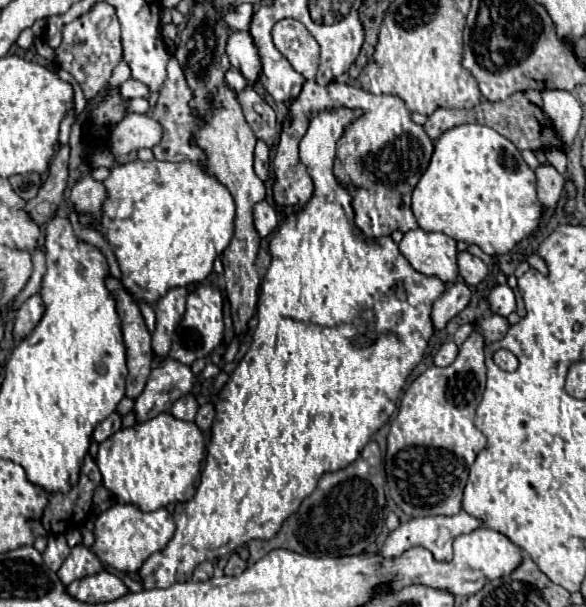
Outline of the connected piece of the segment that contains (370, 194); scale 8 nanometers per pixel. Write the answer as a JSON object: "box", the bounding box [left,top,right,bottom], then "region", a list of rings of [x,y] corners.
{"box":[272,19,434,237],"region":[[[296,19],[278,21],[272,29],[272,37],[274,37],[274,45],[290,61],[290,65],[306,77],[300,97],[290,105],[292,125],[282,131],[280,143],[276,147],[274,201],[282,205],[286,213],[292,213],[312,197],[314,191],[312,179],[306,173],[306,167],[298,159],[298,143],[306,133],[310,117],[328,107],[360,107],[364,115],[356,119],[346,129],[344,137],[338,141],[338,153],[334,165],[334,173],[338,181],[344,183],[354,193],[352,207],[354,207],[356,227],[370,237],[392,235],[394,231],[406,233],[416,229],[418,223],[410,209],[410,195],[414,191],[414,185],[426,171],[426,165],[430,163],[430,153],[434,153],[434,141],[428,137],[422,125],[416,125],[412,121],[406,103],[400,97],[372,95],[344,83],[330,83],[326,87],[318,85],[314,81],[314,75],[318,67],[320,47],[316,39],[308,33],[308,29]]]}

